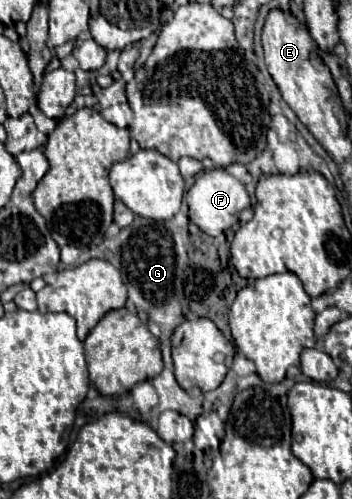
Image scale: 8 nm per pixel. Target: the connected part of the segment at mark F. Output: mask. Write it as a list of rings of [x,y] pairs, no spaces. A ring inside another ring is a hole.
[[[213,169],[213,171],[205,171],[205,173],[197,175],[197,181],[185,193],[185,199],[189,205],[191,223],[195,223],[203,233],[207,233],[211,237],[221,235],[231,225],[235,225],[239,221],[239,213],[251,205],[243,183],[239,183],[235,177],[231,177],[225,169]]]

